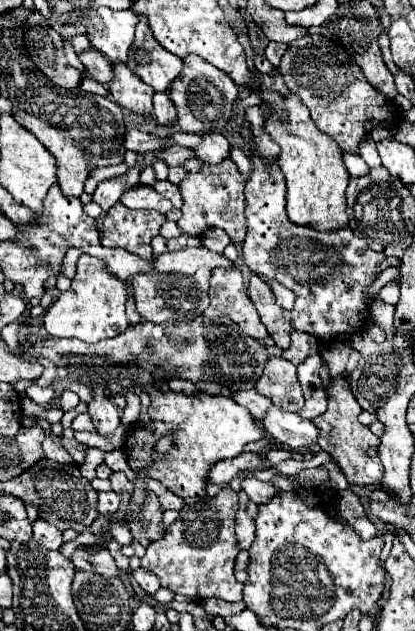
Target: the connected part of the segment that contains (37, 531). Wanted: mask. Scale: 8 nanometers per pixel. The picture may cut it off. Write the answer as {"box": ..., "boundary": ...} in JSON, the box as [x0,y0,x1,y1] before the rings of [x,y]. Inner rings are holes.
{"box":[34,517,62,549],"boundary":[[[38,517],[34,523],[34,539],[44,547],[44,549],[60,549],[62,545],[62,533],[50,525],[48,521],[44,521],[42,517]]]}

